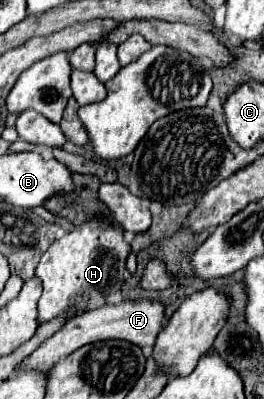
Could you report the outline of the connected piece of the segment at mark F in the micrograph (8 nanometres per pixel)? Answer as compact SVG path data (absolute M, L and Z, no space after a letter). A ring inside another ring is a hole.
M124 300L120 304L106 304L106 306L96 308L92 312L82 312L82 314L70 318L66 322L64 330L58 330L52 338L48 338L48 342L44 342L38 350L32 352L32 356L28 356L19 365L21 368L48 370L52 364L58 362L58 358L64 358L64 356L72 354L74 350L82 348L84 344L102 342L102 340L110 340L110 338L128 340L128 342L132 342L140 348L154 346L156 336L160 334L160 330L168 322L166 316L164 316L164 310L166 310L166 306L158 300Z

